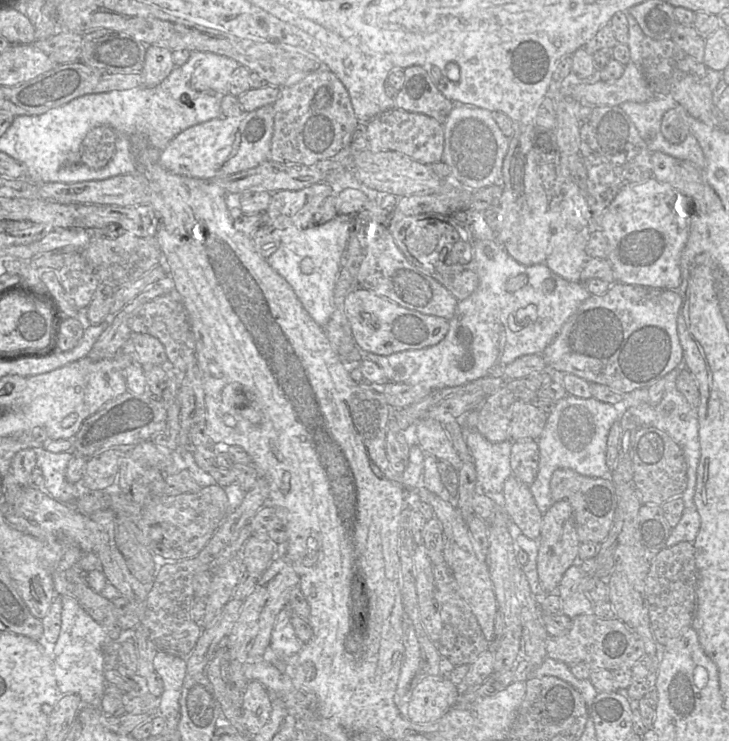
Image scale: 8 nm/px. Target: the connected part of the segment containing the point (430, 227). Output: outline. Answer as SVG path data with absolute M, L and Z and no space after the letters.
M423 219L413 222L406 230L404 243L409 253L416 259L421 255L430 254L437 245L442 248L438 258L429 265L421 261L421 271L434 270L437 262L443 262L453 249L453 246L460 240L460 234L449 223L436 219Z

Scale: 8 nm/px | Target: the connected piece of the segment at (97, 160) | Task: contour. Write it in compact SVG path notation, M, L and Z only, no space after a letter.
M98 125L88 131L82 140L79 150L72 154L72 162L67 164L84 164L93 169L104 167L113 157L116 151L116 130L110 125Z

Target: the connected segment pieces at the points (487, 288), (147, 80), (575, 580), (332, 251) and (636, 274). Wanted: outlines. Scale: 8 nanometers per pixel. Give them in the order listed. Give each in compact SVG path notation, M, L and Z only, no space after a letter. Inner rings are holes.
M462 211L466 211L467 220L466 225L461 226L470 230L476 241L478 287L468 298L458 301L454 317L448 321L449 331L438 344L388 356L361 351L362 358L383 369L388 382L421 386L433 392L462 386L483 377L503 376L506 366L517 358L542 354L562 326L591 295L583 283L563 279L544 263L520 264L496 242L495 233L486 222L485 211ZM521 274L528 276L527 284L515 292L508 292L507 281ZM548 279L556 284L552 292L543 290L543 283Z
M148 46L144 66L140 72L141 86L154 87L160 84L175 67L170 50L159 46Z
M577 564L571 566L563 575L556 590L560 596L560 612L573 619L578 615L593 615L594 603L579 590L581 572Z
M338 214L323 224L282 229L279 247L266 258L268 264L289 283L304 309L322 328L326 327L334 310L335 285L353 227L353 216ZM305 257L313 261L313 271L310 274L303 273L300 268Z
M651 177L623 187L600 222L600 230L608 243L606 259L616 282L678 291L680 260L689 237L690 218L690 200L667 183Z

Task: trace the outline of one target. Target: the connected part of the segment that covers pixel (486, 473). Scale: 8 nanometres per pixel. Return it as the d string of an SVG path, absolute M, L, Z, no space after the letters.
M475 429L465 430L465 443L468 445L477 474L478 490L490 497L501 497L504 483L511 476L510 454L512 441L491 443Z

